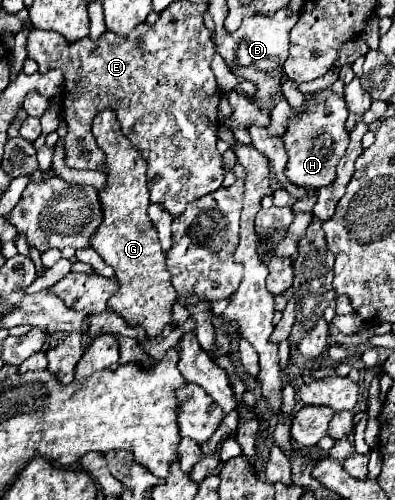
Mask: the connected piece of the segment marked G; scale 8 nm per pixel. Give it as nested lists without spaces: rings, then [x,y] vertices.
[[[111,108],[99,112],[93,120],[93,136],[105,152],[107,186],[99,192],[103,208],[103,224],[97,228],[91,246],[115,270],[121,288],[107,302],[109,310],[119,314],[129,326],[143,328],[149,340],[155,340],[171,322],[171,308],[177,292],[171,286],[171,274],[165,266],[165,252],[161,248],[157,228],[147,216],[149,190],[145,180],[147,162],[141,152],[121,132],[115,112]]]

